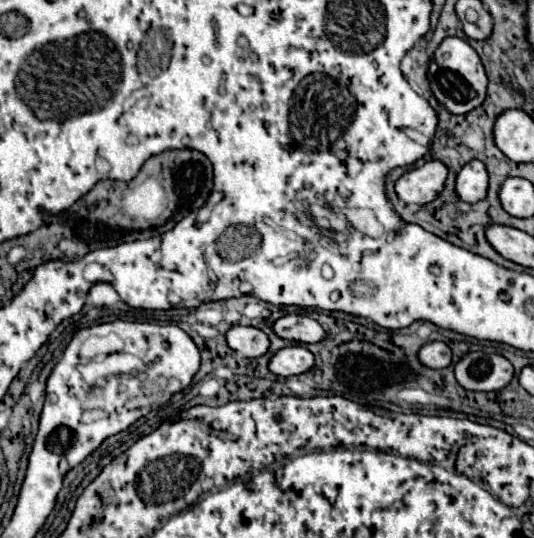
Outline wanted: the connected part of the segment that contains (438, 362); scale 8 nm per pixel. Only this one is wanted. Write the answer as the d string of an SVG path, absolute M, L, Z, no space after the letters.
M432 341L432 343L426 343L420 353L418 353L420 361L426 365L426 367L432 367L432 369L442 369L442 367L448 367L452 363L452 351L446 343L442 341Z

